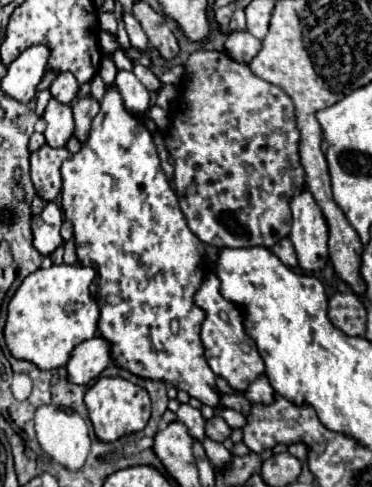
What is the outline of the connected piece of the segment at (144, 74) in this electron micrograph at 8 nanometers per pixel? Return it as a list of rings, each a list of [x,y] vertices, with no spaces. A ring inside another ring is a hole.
[[[134,64],[134,68],[132,68],[132,72],[136,74],[136,78],[146,86],[146,90],[150,90],[150,92],[158,92],[164,84],[152,74],[152,70],[148,70],[146,66],[142,66],[142,64]]]

